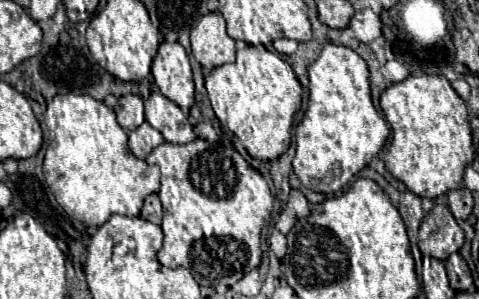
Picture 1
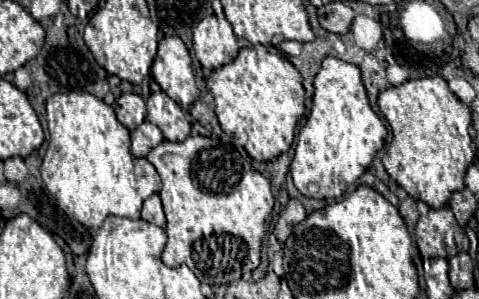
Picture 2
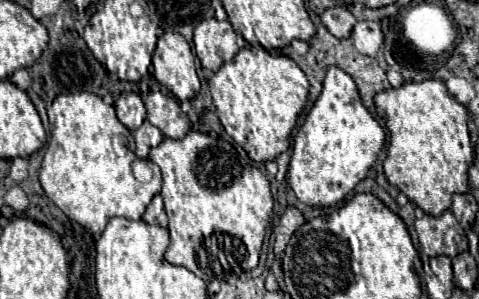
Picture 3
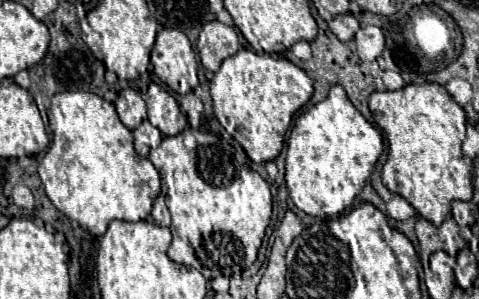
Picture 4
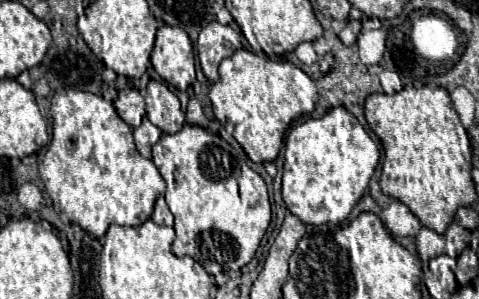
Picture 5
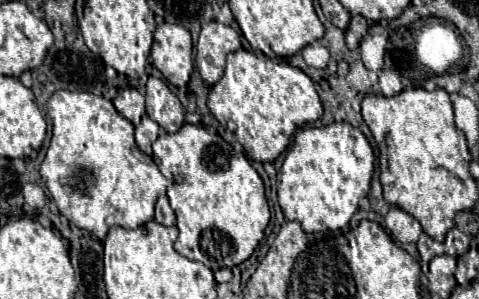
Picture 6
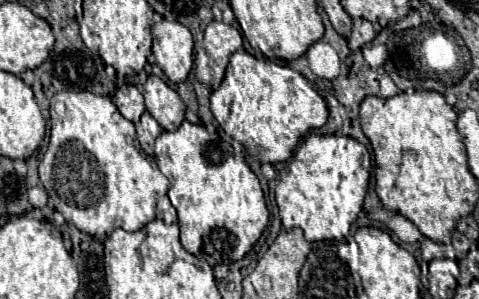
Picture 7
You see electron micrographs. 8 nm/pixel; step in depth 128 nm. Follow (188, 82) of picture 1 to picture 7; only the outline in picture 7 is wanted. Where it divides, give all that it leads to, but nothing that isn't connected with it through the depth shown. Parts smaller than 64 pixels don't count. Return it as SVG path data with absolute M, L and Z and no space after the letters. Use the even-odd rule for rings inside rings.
M162 20L152 26L152 54L170 82L184 82L194 62L192 34L180 22Z

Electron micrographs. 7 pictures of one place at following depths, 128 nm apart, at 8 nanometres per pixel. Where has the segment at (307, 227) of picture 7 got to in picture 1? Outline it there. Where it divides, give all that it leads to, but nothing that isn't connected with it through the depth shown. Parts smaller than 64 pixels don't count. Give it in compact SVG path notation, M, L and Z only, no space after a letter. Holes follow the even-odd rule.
M326 42L318 60L308 66L310 98L302 122L296 126L294 172L314 192L340 192L382 150L390 128L376 112L370 96L370 70L352 48Z

